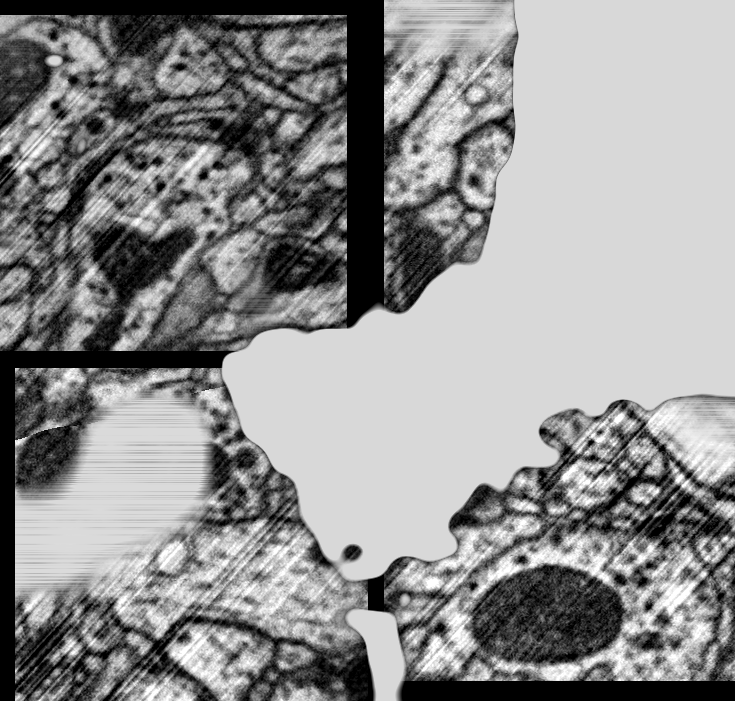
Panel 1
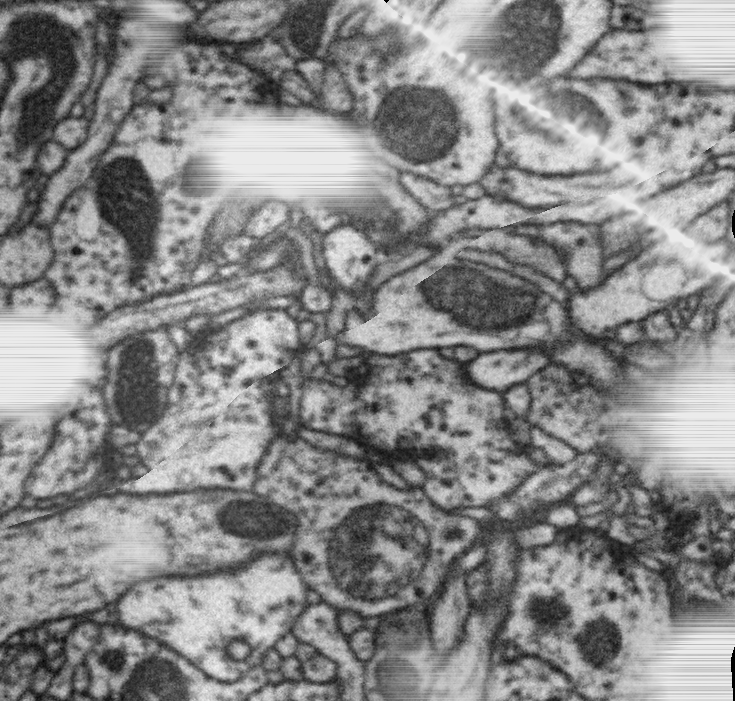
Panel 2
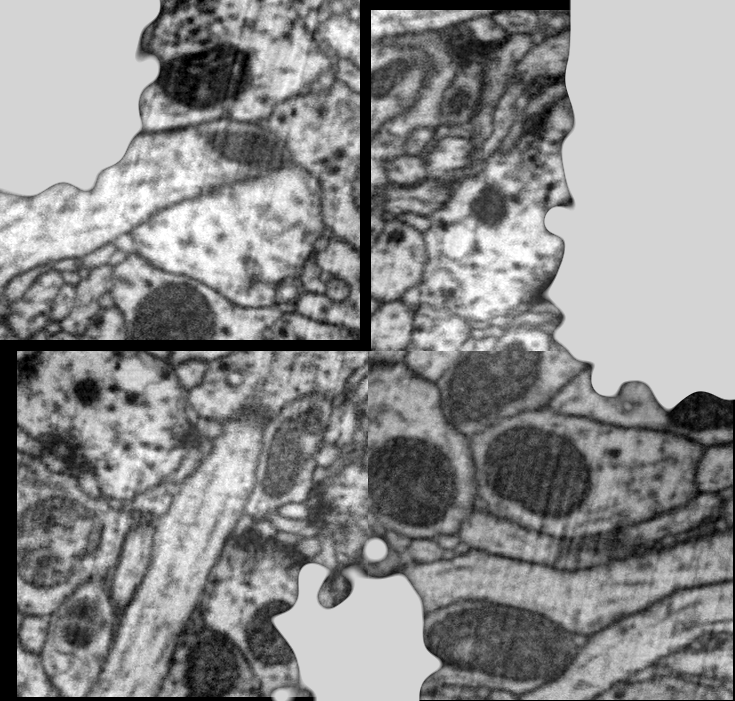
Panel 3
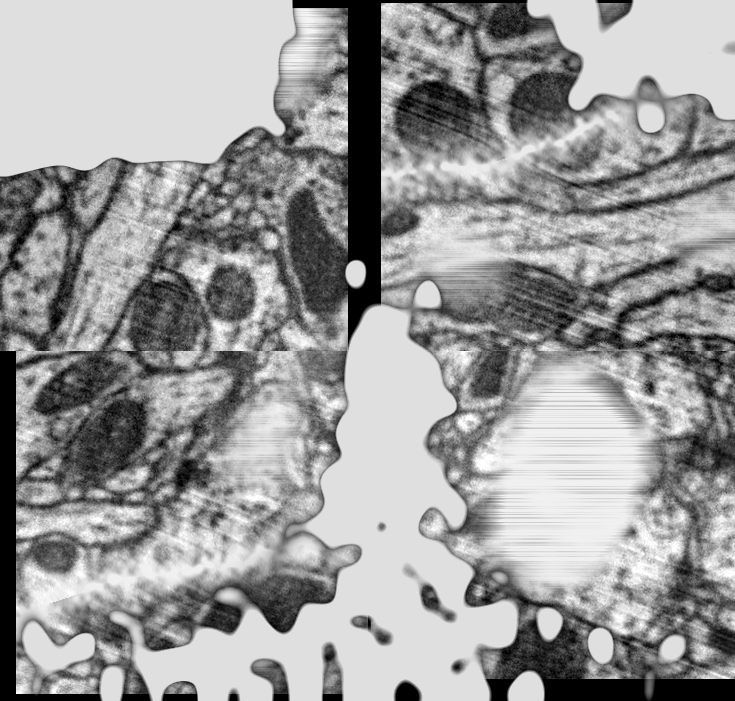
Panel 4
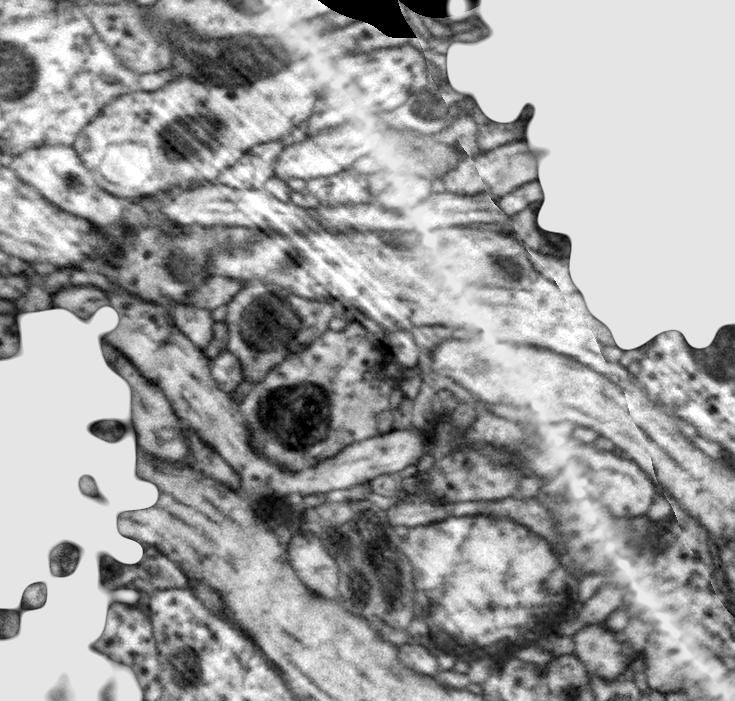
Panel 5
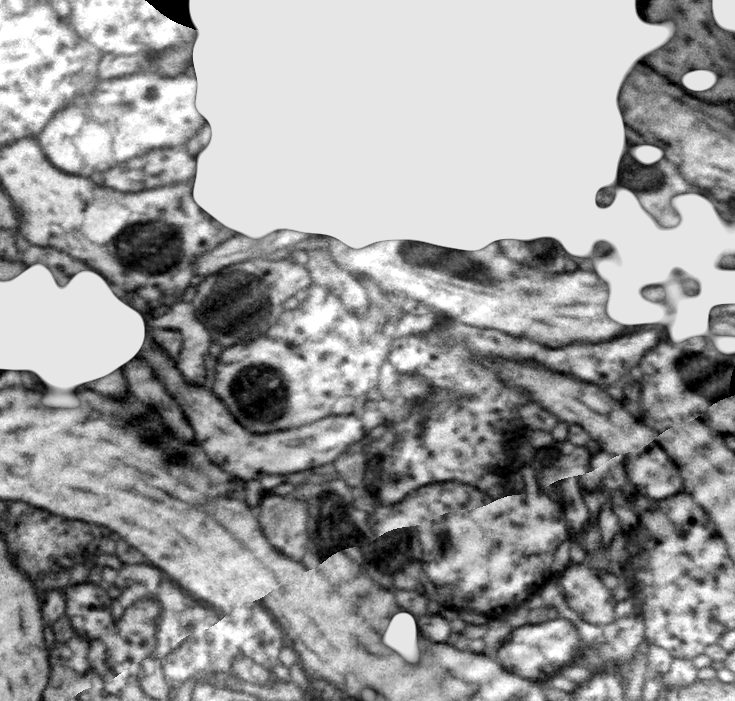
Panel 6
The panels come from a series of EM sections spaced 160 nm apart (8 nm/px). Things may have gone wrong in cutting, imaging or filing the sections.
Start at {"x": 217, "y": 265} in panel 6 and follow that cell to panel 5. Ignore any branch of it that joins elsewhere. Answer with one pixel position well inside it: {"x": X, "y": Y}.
{"x": 218, "y": 292}

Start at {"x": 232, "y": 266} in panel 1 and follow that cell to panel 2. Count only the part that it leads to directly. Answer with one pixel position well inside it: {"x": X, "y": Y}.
{"x": 270, "y": 214}

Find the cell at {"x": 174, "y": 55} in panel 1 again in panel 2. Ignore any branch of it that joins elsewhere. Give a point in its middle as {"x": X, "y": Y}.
{"x": 136, "y": 229}

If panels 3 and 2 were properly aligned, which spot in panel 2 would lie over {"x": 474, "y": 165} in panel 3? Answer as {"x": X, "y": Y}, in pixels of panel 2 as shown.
{"x": 108, "y": 138}

